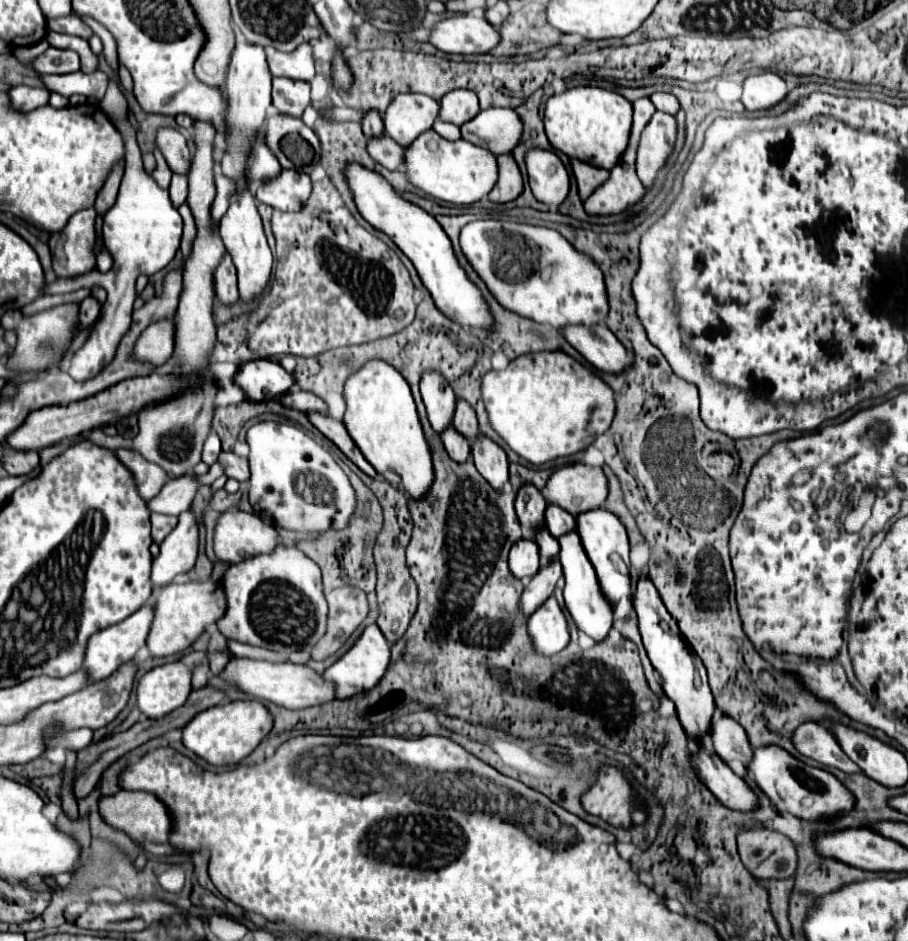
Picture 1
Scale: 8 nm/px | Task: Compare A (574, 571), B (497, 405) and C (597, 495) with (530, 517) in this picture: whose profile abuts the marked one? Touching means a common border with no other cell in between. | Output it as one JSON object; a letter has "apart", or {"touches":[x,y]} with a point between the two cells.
{"A":"apart","B":"apart","C":{"touches":[544,498]}}

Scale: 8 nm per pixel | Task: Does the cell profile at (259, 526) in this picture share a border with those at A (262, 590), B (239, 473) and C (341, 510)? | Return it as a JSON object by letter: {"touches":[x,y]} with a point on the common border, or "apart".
{"A":{"touches":[254,554]},"B":"apart","C":{"touches":[264,520]}}

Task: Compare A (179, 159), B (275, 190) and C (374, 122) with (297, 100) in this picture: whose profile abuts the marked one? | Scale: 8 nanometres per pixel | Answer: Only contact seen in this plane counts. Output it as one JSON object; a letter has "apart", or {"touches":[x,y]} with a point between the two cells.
{"A":"apart","B":"apart","C":"apart"}

